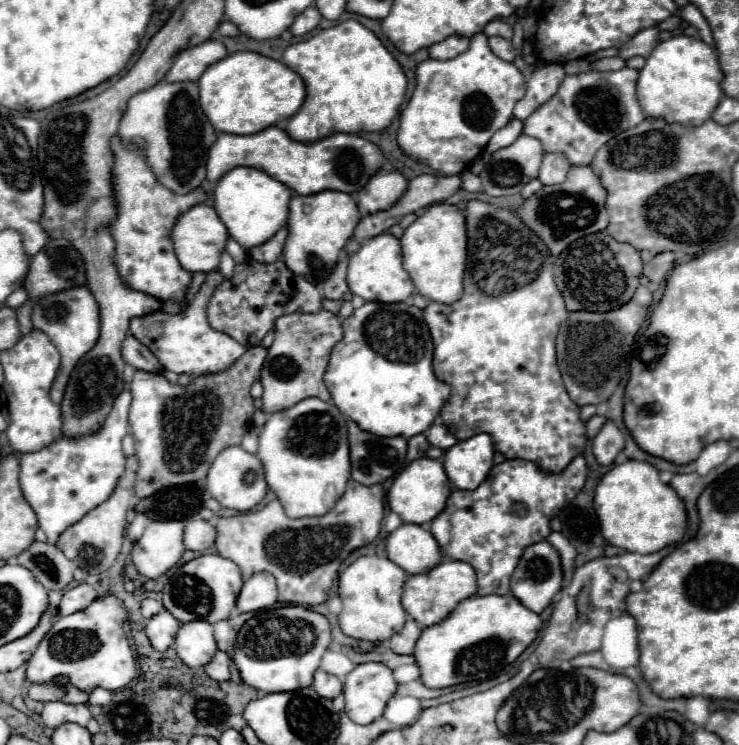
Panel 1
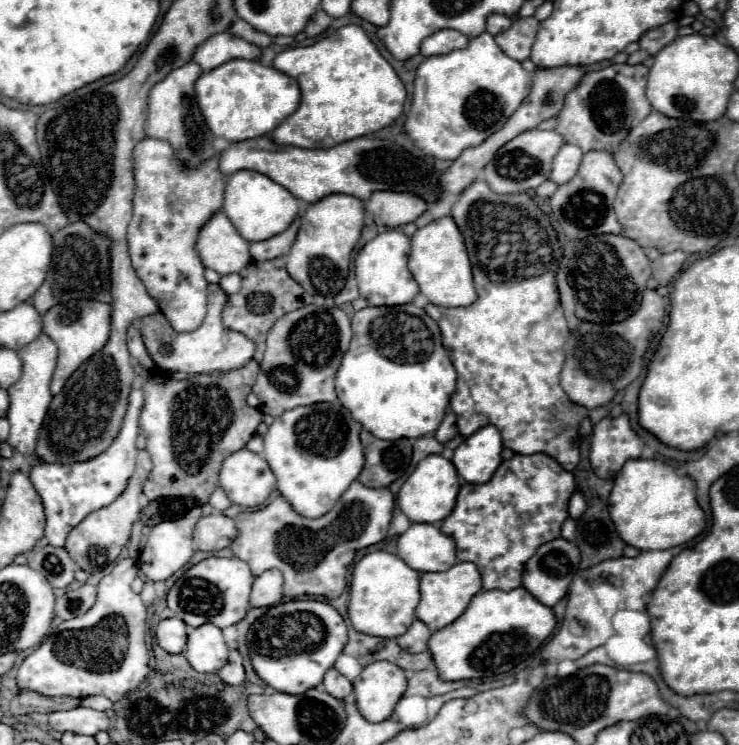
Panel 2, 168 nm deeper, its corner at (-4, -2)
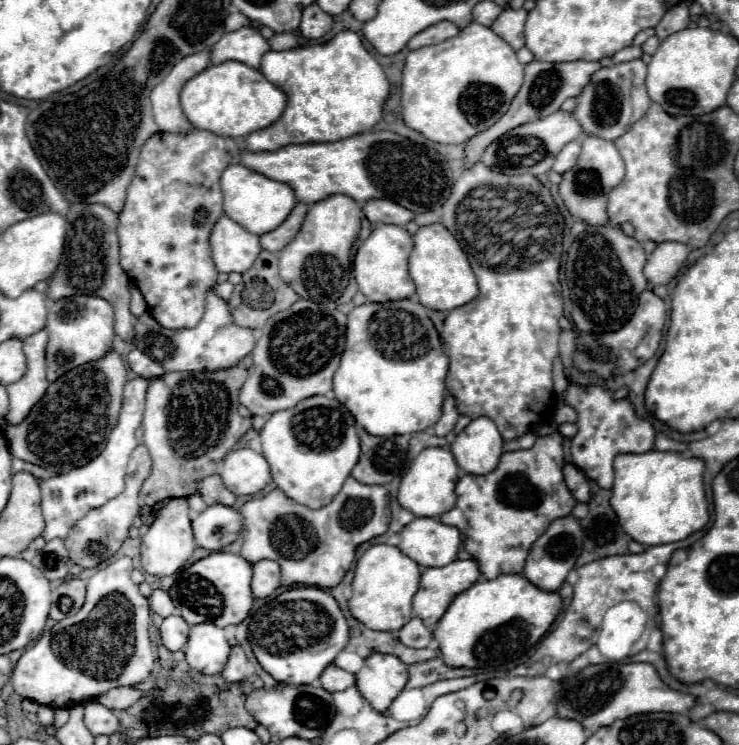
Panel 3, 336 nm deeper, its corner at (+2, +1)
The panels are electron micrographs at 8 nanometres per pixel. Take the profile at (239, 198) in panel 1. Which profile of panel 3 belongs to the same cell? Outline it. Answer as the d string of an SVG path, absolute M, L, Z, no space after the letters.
M231 164L223 176L221 176L221 190L223 190L223 210L225 214L241 224L247 232L253 232L255 236L261 236L265 232L271 232L273 228L277 228L279 224L285 222L285 218L289 216L289 212L293 210L293 206L297 204L293 190L283 184L283 182L275 182L271 178L265 178L259 172L253 172L241 164Z

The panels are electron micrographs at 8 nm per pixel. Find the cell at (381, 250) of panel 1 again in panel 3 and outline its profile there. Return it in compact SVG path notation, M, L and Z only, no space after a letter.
M391 224L377 226L371 232L371 236L359 246L353 260L353 272L355 272L359 292L369 302L403 300L415 294L415 284L407 272L407 258L411 248L413 248L411 234L403 226L391 226Z

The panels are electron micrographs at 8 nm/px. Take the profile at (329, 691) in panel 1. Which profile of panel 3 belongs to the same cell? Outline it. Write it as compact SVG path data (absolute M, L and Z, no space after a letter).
M329 664L325 670L323 670L323 674L321 674L321 686L327 690L327 692L341 692L341 690L345 690L345 688L349 688L349 686L353 686L355 684L355 676L353 674L349 674L349 672L345 672L345 670L341 670L341 668L337 668L335 664Z

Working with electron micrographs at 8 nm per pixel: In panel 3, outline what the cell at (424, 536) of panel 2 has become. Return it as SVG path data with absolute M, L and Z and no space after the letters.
M415 518L411 524L407 524L399 532L399 548L405 556L415 560L423 568L431 566L445 566L457 558L457 548L459 548L459 530L453 526L443 524L439 518Z

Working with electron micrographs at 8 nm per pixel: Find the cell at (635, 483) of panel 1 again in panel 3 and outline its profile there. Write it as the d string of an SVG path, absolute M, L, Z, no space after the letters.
M675 452L619 454L615 458L615 482L609 502L621 528L645 546L679 542L701 530L709 522L703 468L703 460L685 458Z

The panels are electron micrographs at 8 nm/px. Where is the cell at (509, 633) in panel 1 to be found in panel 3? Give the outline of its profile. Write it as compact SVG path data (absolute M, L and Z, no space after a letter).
M501 574L495 580L481 580L461 592L433 630L441 660L451 668L497 670L525 656L549 630L561 610L561 596L533 586L523 574Z

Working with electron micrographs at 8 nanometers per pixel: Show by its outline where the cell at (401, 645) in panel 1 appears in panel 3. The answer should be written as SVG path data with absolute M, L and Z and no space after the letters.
M411 618L399 632L397 638L409 646L409 648L427 648L433 640L433 632L425 628L425 624L419 618Z

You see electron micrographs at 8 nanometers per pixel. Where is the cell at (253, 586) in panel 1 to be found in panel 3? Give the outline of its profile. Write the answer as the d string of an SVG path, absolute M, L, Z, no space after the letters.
M259 560L253 564L251 592L255 598L269 598L279 588L279 564L273 560Z

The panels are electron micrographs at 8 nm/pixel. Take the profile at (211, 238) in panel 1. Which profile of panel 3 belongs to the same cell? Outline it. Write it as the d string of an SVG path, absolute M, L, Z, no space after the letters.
M221 216L209 236L211 256L219 272L245 272L261 252L259 236L247 232L237 222Z

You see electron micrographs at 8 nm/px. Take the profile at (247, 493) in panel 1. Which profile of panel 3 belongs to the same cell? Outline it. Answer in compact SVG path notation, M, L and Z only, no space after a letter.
M251 448L231 450L223 460L223 474L219 472L219 476L237 496L259 494L271 482L267 460Z

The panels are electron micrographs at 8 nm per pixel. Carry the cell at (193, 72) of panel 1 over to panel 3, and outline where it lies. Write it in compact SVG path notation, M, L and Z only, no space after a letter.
M245 26L235 32L225 32L225 36L209 50L209 54L211 54L211 64L237 60L251 68L259 68L261 56L267 50L269 50L267 40L251 26Z

